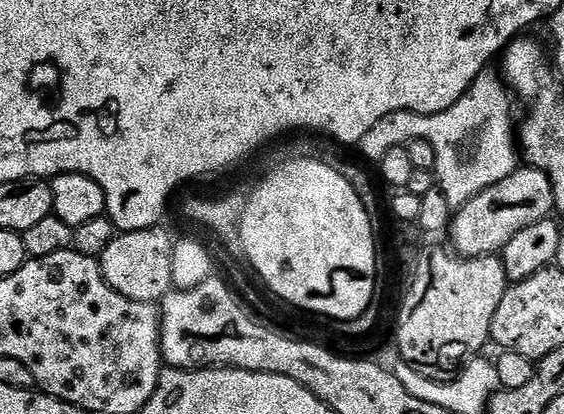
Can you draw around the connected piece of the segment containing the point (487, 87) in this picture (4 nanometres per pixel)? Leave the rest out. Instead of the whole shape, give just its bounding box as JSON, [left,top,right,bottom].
[360,69,520,209]

